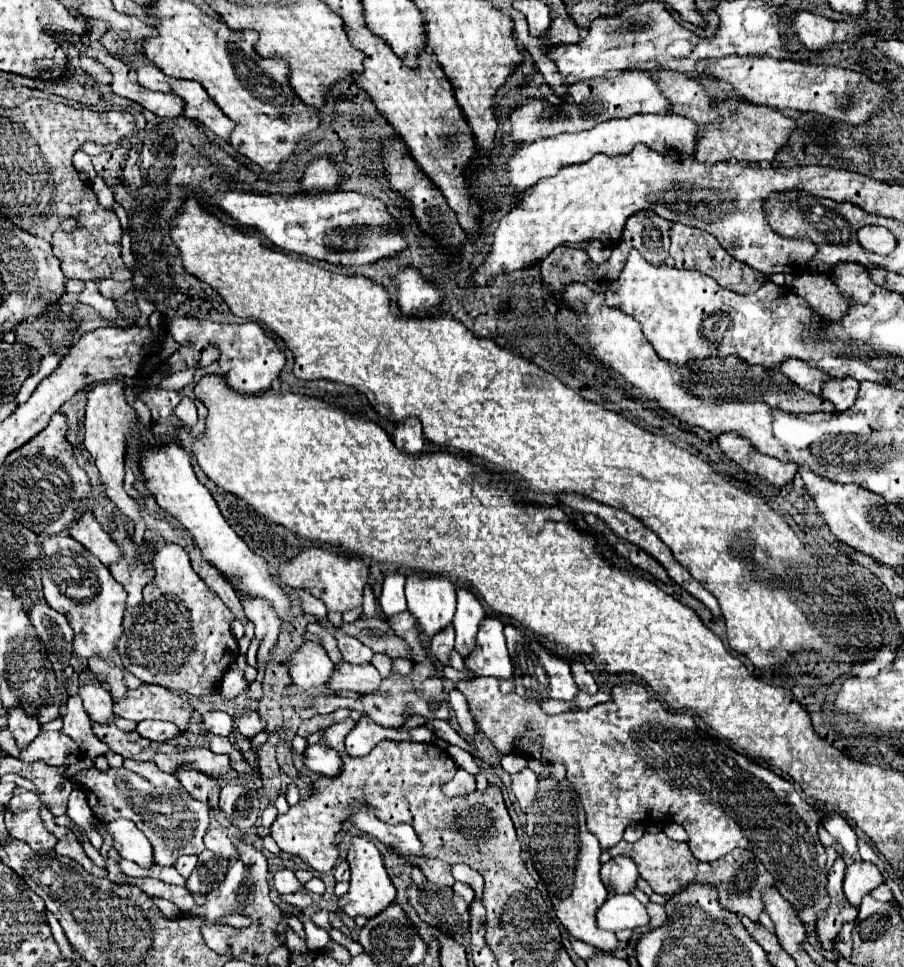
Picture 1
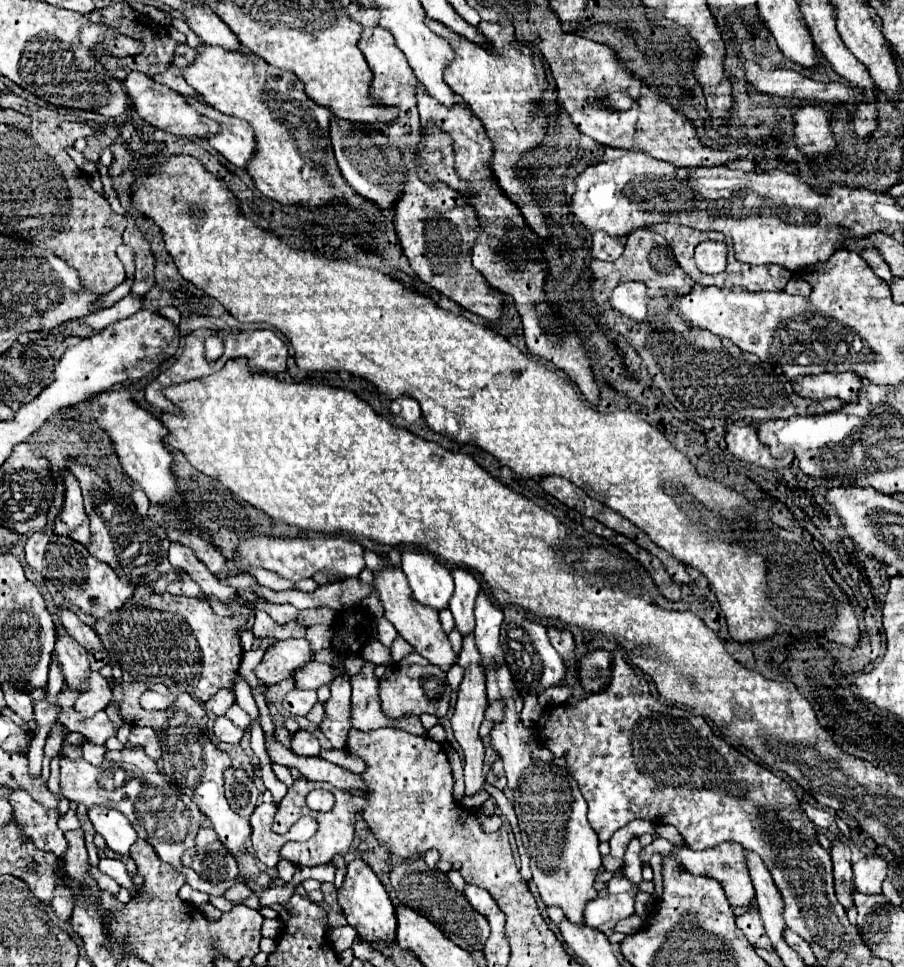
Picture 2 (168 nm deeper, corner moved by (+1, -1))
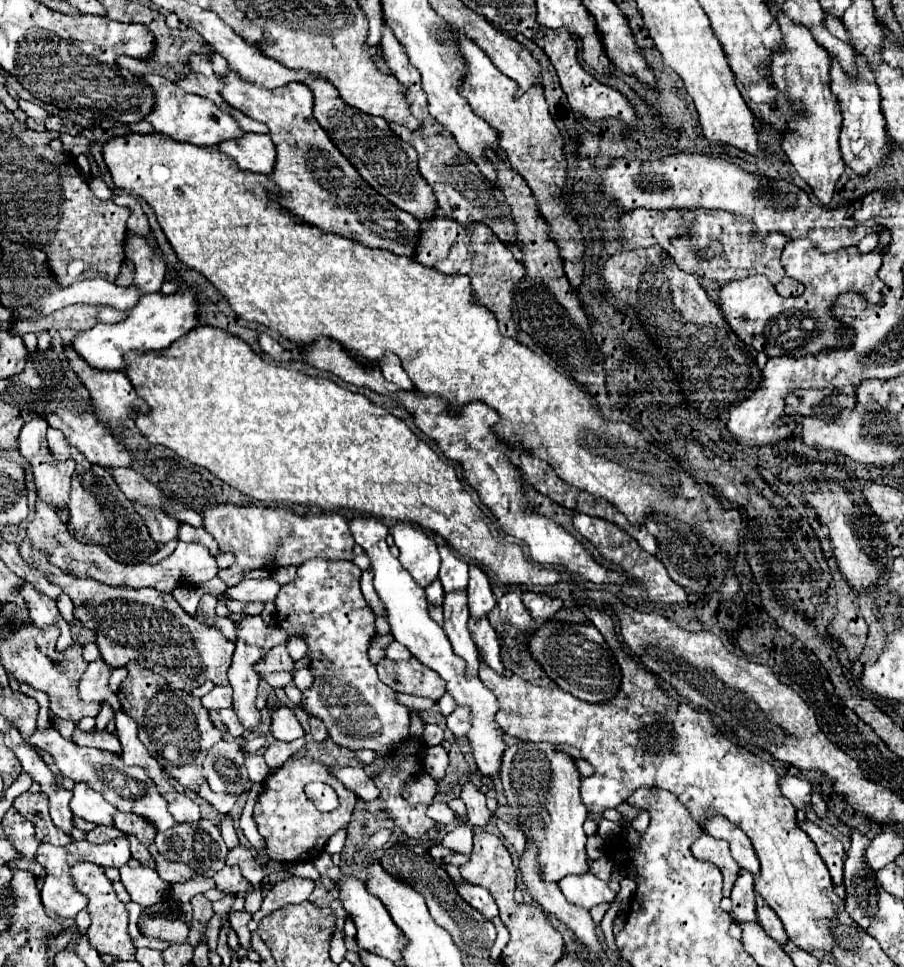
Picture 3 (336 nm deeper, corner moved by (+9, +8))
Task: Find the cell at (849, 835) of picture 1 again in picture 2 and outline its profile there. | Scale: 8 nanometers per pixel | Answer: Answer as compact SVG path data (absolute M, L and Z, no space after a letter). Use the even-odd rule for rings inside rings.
M802 802L800 808L804 810L804 814L808 816L808 820L810 820L814 826L820 826L820 828L824 828L824 830L830 830L832 834L840 834L838 826L836 826L836 822L834 822L834 814L832 814L832 812L824 810L824 808L816 808L816 806L806 804L806 802Z

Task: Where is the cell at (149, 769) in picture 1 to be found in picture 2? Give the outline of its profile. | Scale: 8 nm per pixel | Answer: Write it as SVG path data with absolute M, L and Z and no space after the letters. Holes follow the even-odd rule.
M126 746L126 748L116 750L116 752L110 752L110 750L108 750L108 752L104 754L104 758L134 764L134 766L138 766L138 768L144 770L144 772L158 772L158 764L152 762L152 760L148 760L148 756L146 756L144 750L136 750L136 748L132 748L132 746Z

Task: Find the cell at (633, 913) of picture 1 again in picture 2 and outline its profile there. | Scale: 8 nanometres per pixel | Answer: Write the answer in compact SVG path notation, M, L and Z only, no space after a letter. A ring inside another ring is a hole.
M602 894L584 906L584 922L592 928L612 924L634 914L634 898L630 894Z

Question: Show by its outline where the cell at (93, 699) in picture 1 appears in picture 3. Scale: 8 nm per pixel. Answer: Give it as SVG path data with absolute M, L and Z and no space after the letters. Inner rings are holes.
M22 585L20 587L20 595L26 599L28 609L30 609L30 619L36 627L48 629L48 627L58 627L58 617L60 611L56 607L56 603L52 599L48 599L46 595L38 593L32 585Z

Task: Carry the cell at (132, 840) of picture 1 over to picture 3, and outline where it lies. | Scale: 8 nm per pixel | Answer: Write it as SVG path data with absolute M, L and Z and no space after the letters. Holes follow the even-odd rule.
M76 783L72 793L74 793L74 797L70 801L70 811L76 817L82 817L82 819L92 821L96 825L114 827L112 819L114 819L116 807L112 807L98 791L90 789L84 783Z

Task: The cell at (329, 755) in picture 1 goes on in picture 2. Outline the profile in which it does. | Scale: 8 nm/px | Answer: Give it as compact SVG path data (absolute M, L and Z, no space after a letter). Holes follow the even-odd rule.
M298 730L292 734L292 750L298 756L318 756L320 754L320 742L314 738L314 734L306 730Z

